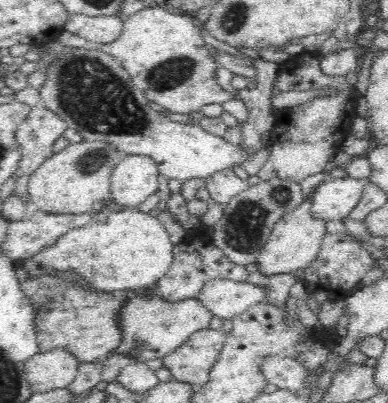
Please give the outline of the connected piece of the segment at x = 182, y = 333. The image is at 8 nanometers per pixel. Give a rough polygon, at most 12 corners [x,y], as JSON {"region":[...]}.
{"region":[[130,291],[114,353],[163,359],[213,317],[198,297]]}

